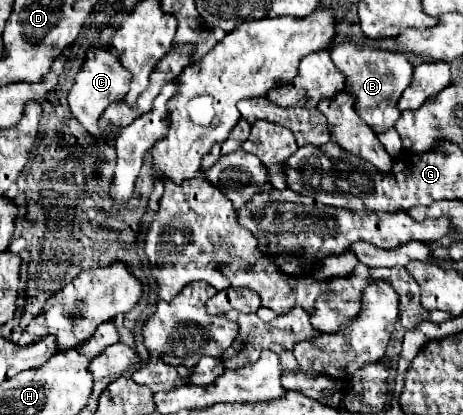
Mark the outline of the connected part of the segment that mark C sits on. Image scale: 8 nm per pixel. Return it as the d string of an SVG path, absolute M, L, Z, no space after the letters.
M92 48L86 56L86 62L82 66L82 70L78 72L74 86L68 92L68 104L72 114L78 118L78 122L92 134L100 134L100 116L104 114L104 110L116 102L122 100L128 92L128 72L124 70L124 66L120 64L118 56L114 54L114 50L108 48Z

